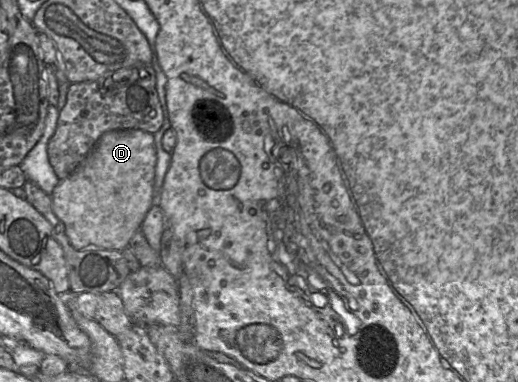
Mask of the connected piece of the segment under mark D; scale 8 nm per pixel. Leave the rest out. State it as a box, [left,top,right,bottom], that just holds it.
[51,129,157,251]

